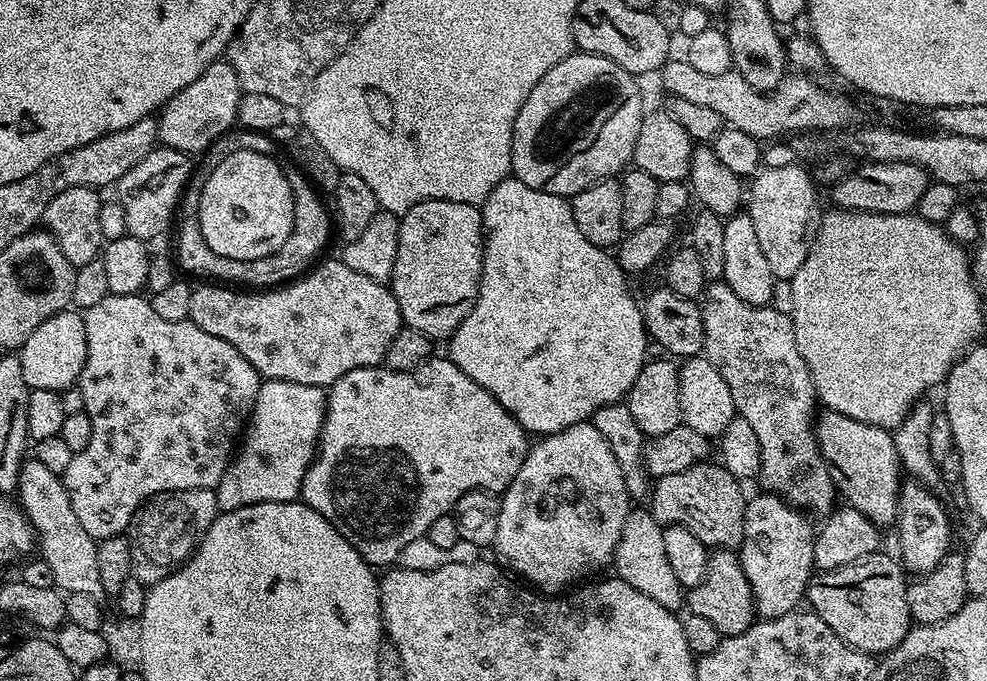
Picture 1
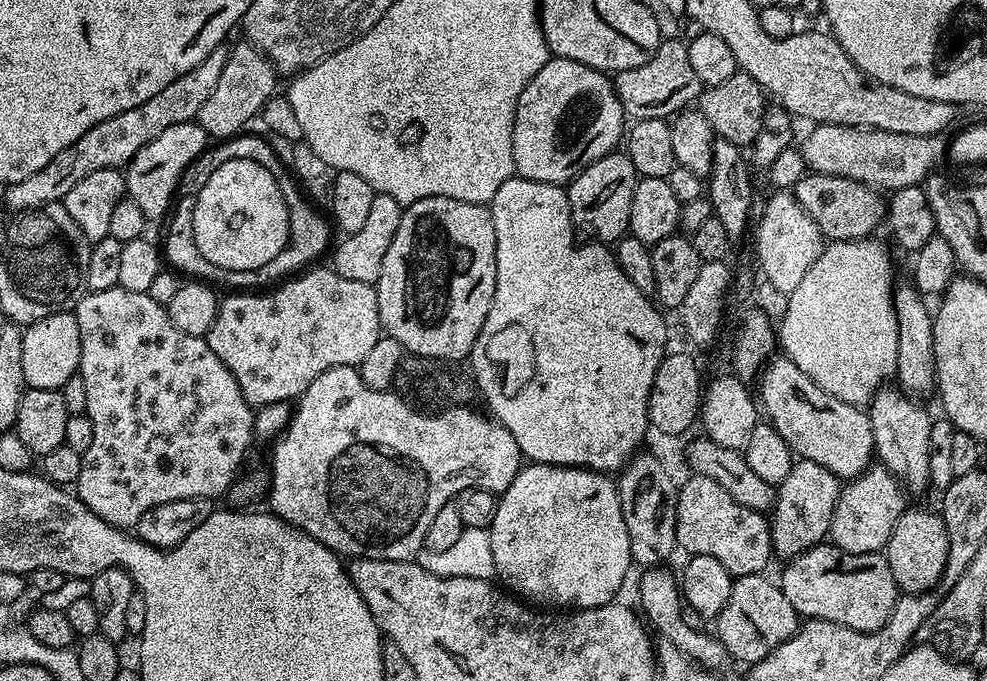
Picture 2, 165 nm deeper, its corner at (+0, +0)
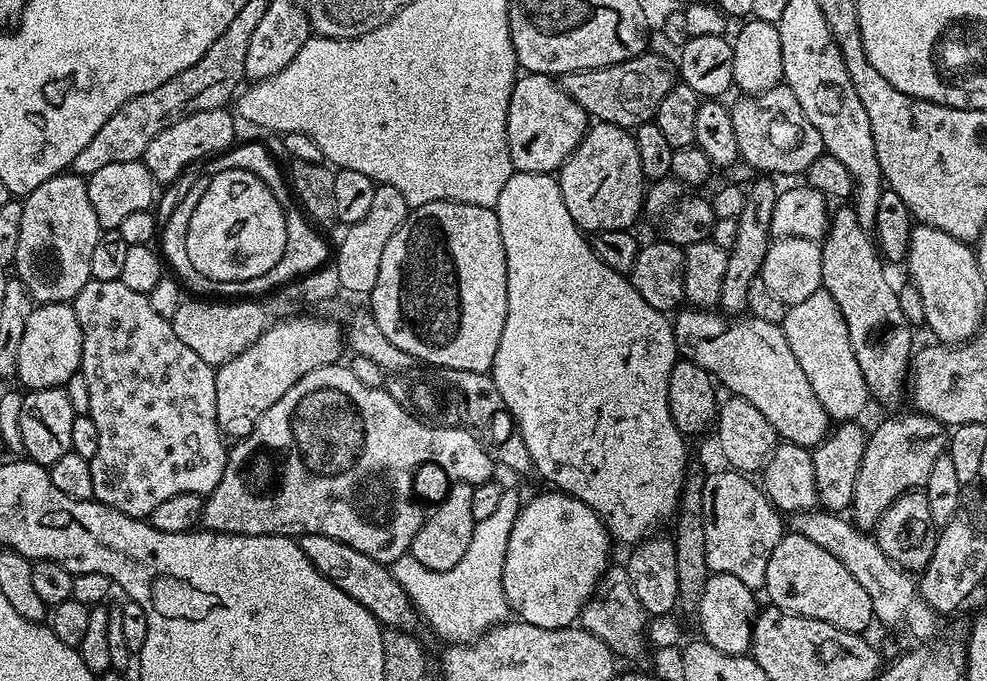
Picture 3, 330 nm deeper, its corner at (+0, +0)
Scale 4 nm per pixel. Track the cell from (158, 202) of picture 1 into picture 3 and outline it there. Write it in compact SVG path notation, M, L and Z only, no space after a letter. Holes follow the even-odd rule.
M227 107L190 114L174 122L174 126L166 126L166 130L162 130L162 134L158 134L158 138L154 138L150 146L146 146L142 157L144 165L150 170L157 185L167 186L183 172L191 169L193 167L191 164L195 160L203 161L213 154L219 154L233 147L238 140L236 124L238 125L237 117Z

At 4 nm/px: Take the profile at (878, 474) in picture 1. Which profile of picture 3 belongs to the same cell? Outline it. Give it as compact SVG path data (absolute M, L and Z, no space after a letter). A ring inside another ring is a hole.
M681 307L674 316L677 353L681 357L691 358L698 366L713 373L723 387L725 384L729 388L727 391L731 395L741 396L743 400L750 402L750 406L755 406L766 417L766 422L774 426L781 441L797 444L809 450L821 444L830 431L830 421L822 402L818 402L814 394L814 386L810 386L802 366L798 366L798 358L794 358L794 350L790 350L790 342L786 342L783 327L774 322L762 321L761 318L751 314L743 318L729 319L732 320L729 324L723 318L725 319L716 310Z

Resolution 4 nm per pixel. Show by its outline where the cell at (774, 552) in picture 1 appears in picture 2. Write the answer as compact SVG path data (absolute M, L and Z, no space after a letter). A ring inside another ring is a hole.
M797 459L790 474L774 492L774 503L770 509L772 529L772 551L777 557L791 558L821 543L828 536L828 527L834 514L834 506L840 497L842 481L826 466L818 462Z

